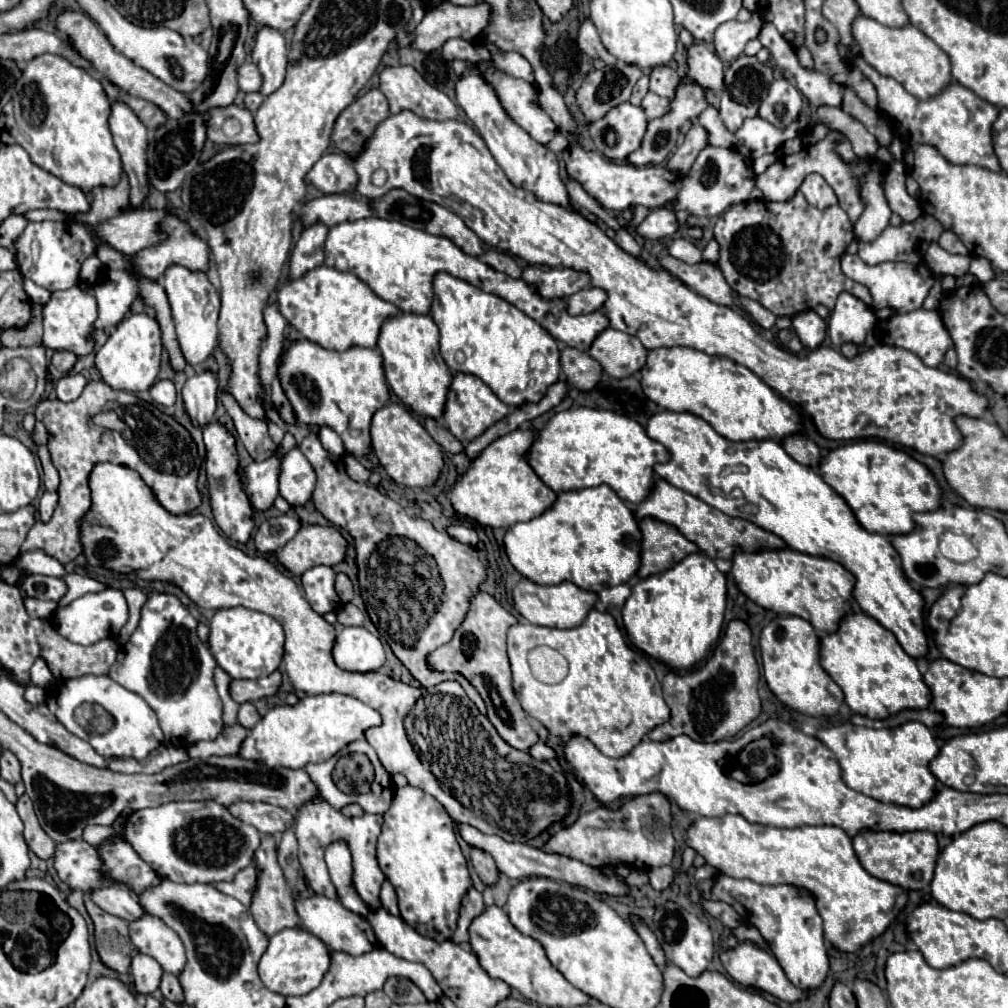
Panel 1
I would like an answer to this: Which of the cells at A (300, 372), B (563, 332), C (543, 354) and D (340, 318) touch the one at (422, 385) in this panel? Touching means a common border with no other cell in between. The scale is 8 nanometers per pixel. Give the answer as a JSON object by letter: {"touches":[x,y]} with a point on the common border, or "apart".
{"A":{"touches":[384,371]},"B":{"touches":[414,312]},"C":{"touches":[439,344]},"D":{"touches":[382,325]}}

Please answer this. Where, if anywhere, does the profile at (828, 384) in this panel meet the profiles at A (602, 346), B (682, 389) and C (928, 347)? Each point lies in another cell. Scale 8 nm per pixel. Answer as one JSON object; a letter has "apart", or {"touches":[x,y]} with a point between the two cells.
{"A":{"touches":[630,334]},"B":{"touches":[734,362]},"C":{"touches":[910,352]}}

